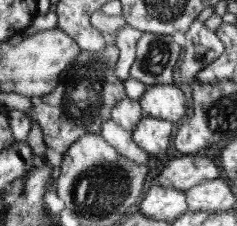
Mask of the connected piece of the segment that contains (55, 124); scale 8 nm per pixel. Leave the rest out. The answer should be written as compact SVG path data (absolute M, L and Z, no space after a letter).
M107 45L100 52L83 50L59 75L55 89L45 96L31 98L33 108L25 114L31 125L35 122L41 127L47 147L64 156L67 149L83 134L101 134L101 126L110 119L111 110L120 100L128 97L124 81L114 71L119 56L119 48L114 45Z

